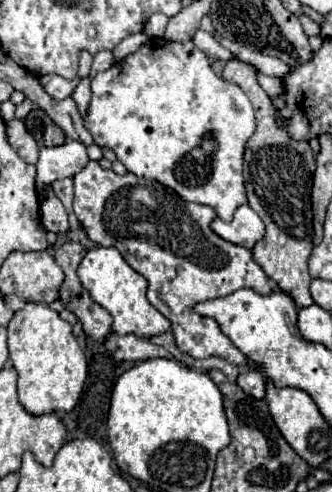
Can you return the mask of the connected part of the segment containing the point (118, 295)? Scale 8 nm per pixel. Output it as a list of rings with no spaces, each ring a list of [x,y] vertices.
[[[103,246],[89,250],[81,260],[77,274],[91,300],[101,304],[113,316],[111,330],[115,334],[135,334],[141,338],[153,338],[171,330],[171,322],[157,308],[153,308],[145,296],[147,280],[123,260],[119,250]]]

